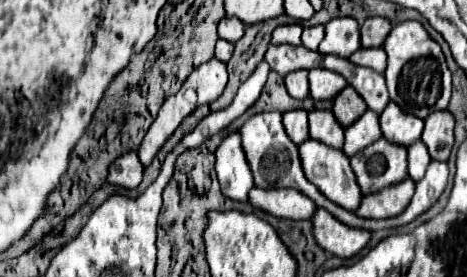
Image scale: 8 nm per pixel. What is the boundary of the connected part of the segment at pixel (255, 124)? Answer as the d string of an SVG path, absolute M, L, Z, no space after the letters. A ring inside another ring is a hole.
M265 111L253 115L241 129L241 139L243 139L243 149L247 155L247 161L253 169L255 185L261 189L279 189L279 187L293 187L301 191L303 195L311 197L317 207L325 209L325 203L321 203L321 191L305 179L305 173L301 171L301 159L297 155L297 145L289 139L285 127L281 125L281 113L279 111Z

